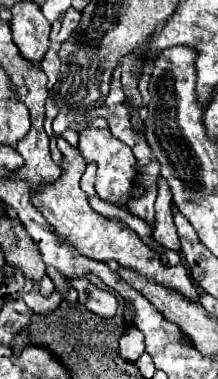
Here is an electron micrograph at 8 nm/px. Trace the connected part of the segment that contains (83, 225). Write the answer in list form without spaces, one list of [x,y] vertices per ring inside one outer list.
[[[58,136],[58,150],[62,152],[62,174],[58,180],[50,182],[50,184],[40,184],[38,188],[34,188],[30,192],[30,204],[60,232],[60,236],[64,236],[72,246],[76,246],[84,256],[90,256],[94,260],[106,262],[106,260],[116,260],[120,266],[132,268],[148,278],[154,278],[156,282],[164,284],[164,286],[172,286],[178,288],[188,300],[198,302],[198,290],[192,286],[188,272],[184,266],[168,266],[164,268],[160,264],[160,256],[150,250],[134,230],[130,230],[128,226],[124,226],[120,220],[108,220],[102,214],[98,214],[96,210],[90,208],[86,194],[80,188],[80,176],[86,168],[84,158],[80,156],[78,148],[70,146],[66,140],[62,140]]]

